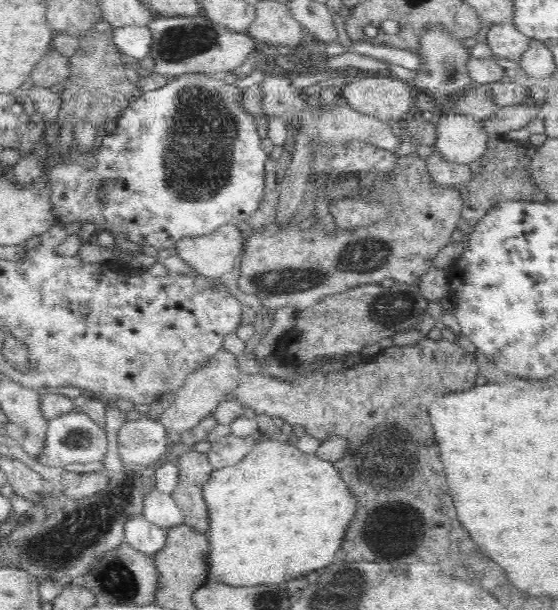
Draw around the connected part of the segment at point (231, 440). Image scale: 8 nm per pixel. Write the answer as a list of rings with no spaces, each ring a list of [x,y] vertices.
[[[233,434],[227,435],[211,444],[212,448],[207,454],[208,466],[214,470],[237,464],[248,456],[259,441],[263,440],[265,435],[262,435],[259,440],[239,438]]]

